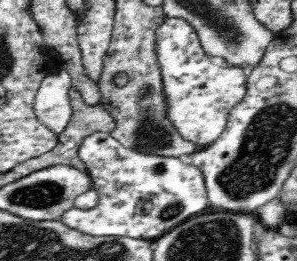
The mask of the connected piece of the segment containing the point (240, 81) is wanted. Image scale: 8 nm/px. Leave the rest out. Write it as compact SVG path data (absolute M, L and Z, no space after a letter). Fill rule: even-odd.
M167 17L158 27L156 54L162 73L167 116L178 133L199 146L214 143L226 129L232 107L242 101L247 90L247 71L240 66L219 67L210 62L194 27L182 18Z

